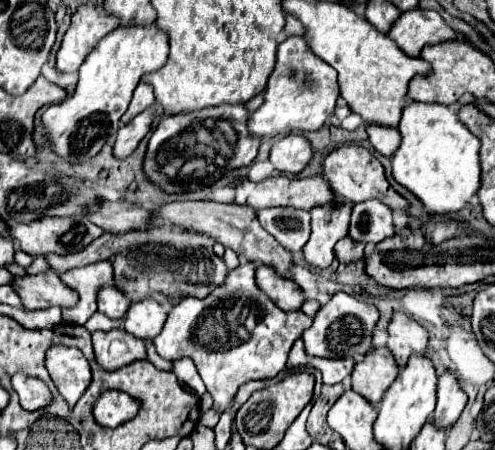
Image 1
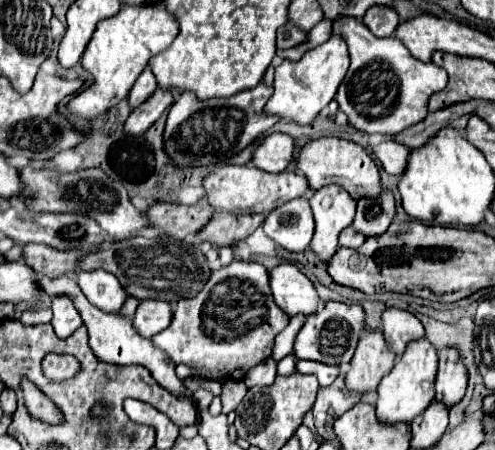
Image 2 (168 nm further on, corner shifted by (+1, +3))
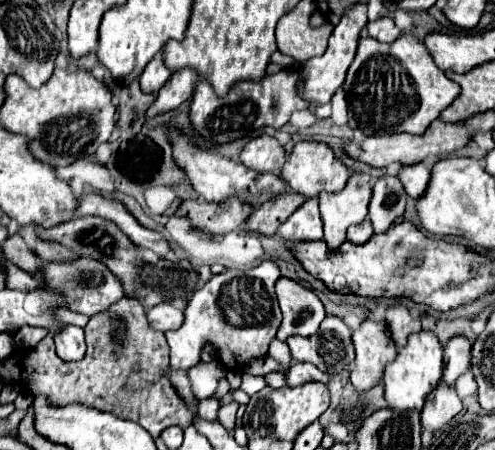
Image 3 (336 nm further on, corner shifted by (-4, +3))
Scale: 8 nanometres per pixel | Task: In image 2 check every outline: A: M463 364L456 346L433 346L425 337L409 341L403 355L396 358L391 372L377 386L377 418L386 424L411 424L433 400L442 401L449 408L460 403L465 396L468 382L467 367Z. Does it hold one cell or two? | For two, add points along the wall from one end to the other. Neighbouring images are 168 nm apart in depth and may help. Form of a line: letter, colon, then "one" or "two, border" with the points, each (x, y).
A: two, border (439, 347), (437, 350), (437, 372), (433, 385), (434, 399)

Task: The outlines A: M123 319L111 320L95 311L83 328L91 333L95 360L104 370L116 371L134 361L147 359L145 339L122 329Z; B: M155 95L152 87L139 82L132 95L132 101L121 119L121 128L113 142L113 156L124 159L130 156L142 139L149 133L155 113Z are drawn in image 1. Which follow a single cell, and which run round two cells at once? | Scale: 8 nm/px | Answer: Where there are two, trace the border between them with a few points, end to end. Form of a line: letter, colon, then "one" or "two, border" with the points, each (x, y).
A: two, border (121, 328), (96, 330), (91, 333)
B: two, border (153, 107), (150, 106), (144, 109), (122, 124)

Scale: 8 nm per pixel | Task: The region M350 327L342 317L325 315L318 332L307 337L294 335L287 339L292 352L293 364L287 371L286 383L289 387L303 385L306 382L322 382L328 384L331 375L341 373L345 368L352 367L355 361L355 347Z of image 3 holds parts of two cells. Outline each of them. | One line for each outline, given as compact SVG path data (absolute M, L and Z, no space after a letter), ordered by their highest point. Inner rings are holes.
M325 315L314 335L287 339L293 362L312 363L330 375L341 373L355 361L352 332L342 317Z
M293 362L287 371L286 383L289 387L303 385L306 382L322 382L328 384L331 375L320 371L312 363Z

